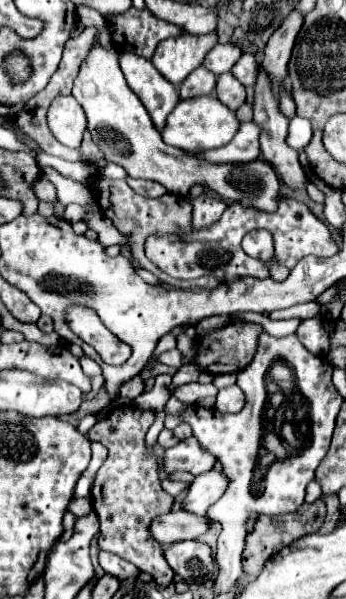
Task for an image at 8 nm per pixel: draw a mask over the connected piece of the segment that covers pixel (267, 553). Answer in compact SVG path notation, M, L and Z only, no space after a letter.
M317 499L315 503L303 503L299 507L299 511L295 513L287 513L287 515L261 515L255 523L255 529L253 529L253 539L247 539L247 545L245 545L245 551L243 551L243 569L245 573L249 573L251 577L257 577L265 565L265 561L279 553L283 547L291 545L295 539L307 535L307 533L317 533L319 527L323 525L323 519L325 519L325 501L323 499Z

